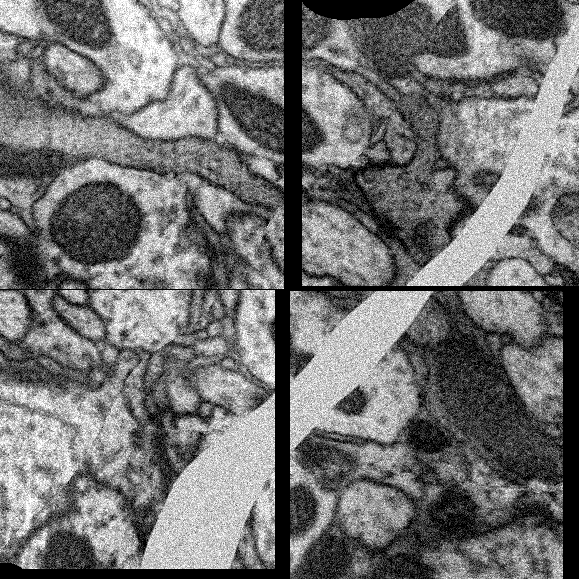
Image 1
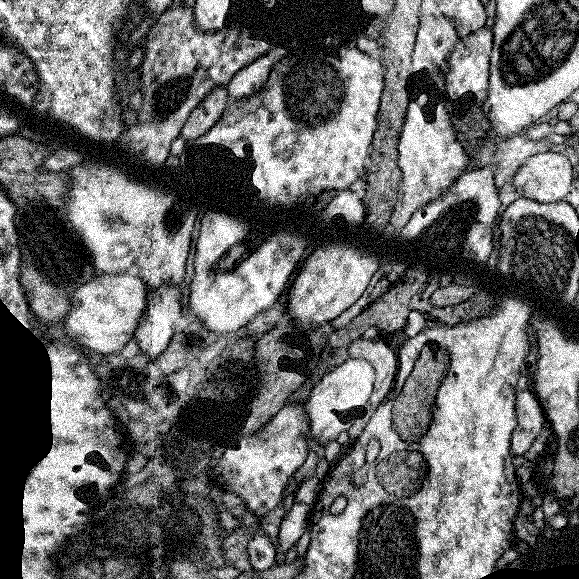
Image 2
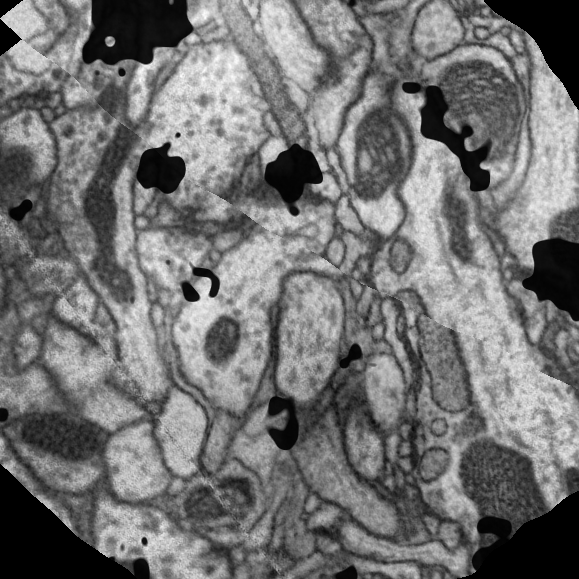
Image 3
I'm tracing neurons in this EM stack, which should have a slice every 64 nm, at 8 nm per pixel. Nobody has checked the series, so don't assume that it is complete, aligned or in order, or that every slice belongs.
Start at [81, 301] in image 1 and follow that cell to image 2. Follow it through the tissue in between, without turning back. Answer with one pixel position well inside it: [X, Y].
[250, 79]

